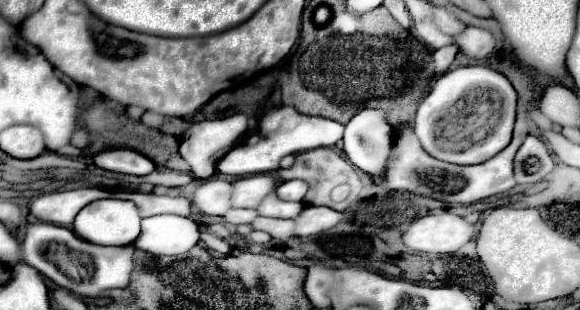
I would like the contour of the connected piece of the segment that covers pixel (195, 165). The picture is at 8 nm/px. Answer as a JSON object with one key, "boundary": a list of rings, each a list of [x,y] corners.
{"boundary":[[[238,112],[228,118],[216,118],[216,120],[202,120],[192,124],[182,136],[180,136],[180,154],[190,164],[190,172],[196,178],[206,178],[206,168],[202,168],[212,154],[216,154],[222,148],[234,146],[248,130],[248,116]]]}

